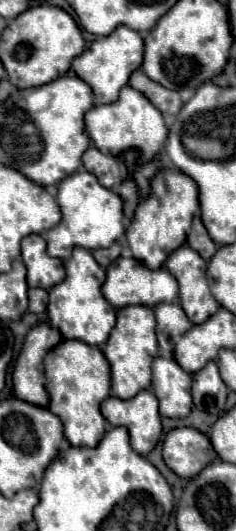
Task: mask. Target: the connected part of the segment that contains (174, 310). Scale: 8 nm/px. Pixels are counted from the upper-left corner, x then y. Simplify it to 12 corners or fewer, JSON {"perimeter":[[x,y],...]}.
{"perimeter":[[179,303],[153,307],[157,329],[169,337],[193,327]]}

